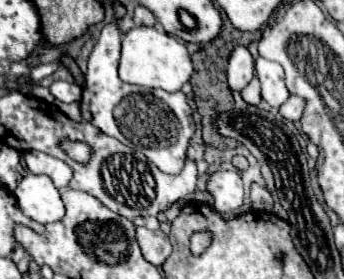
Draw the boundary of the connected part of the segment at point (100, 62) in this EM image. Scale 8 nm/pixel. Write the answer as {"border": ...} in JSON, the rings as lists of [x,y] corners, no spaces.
{"border":[[[105,25],[89,55],[89,71],[85,75],[81,103],[89,105],[85,111],[91,113],[91,123],[103,133],[119,139],[131,149],[143,149],[143,155],[163,173],[177,175],[185,165],[187,145],[195,133],[195,121],[187,97],[183,91],[167,93],[163,89],[147,89],[123,83],[119,79],[119,51],[121,33],[117,25]]]}

